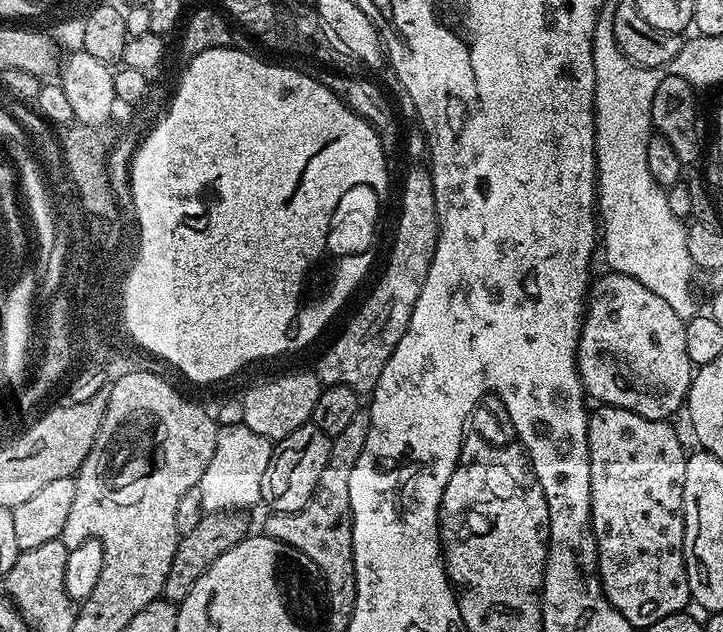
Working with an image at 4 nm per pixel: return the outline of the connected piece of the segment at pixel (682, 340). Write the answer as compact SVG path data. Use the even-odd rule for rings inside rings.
M613 271L607 275L590 288L576 347L576 373L584 383L585 393L600 400L596 402L601 405L630 410L642 418L668 420L685 407L694 375L690 354L686 354L686 322L654 290L646 290L642 282Z

